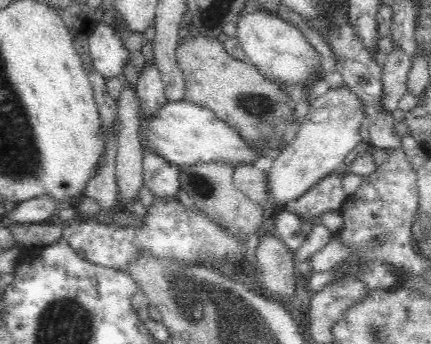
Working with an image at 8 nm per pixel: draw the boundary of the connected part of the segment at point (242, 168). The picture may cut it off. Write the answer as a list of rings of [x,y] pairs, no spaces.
[[[240,164],[235,167],[233,184],[240,192],[244,192],[252,202],[262,205],[267,199],[267,174],[252,164]]]

